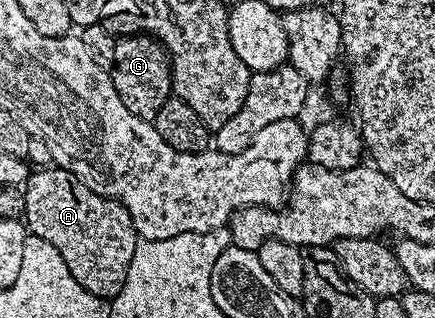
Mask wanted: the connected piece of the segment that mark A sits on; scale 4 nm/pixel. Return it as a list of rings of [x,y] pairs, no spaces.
[[[51,165],[41,169],[31,170],[30,176],[24,184],[26,193],[26,214],[24,222],[29,234],[48,241],[64,257],[64,265],[68,265],[68,273],[88,289],[96,297],[107,301],[113,300],[120,293],[124,281],[128,277],[128,265],[132,265],[132,253],[136,253],[136,245],[140,236],[132,225],[132,217],[128,217],[128,209],[115,199],[106,199],[100,193],[88,189],[84,181],[76,178],[71,171]]]

